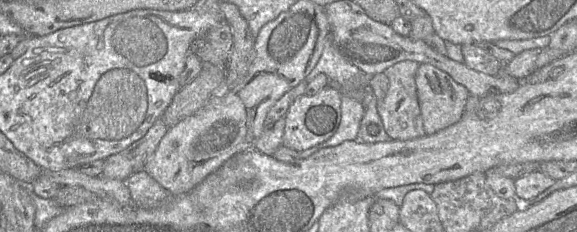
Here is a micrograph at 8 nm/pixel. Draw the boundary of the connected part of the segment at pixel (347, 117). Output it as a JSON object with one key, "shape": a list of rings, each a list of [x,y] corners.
{"shape":[[[346,95],[341,96],[341,119],[335,134],[328,140],[299,152],[298,158],[304,159],[318,150],[326,147],[334,147],[344,141],[356,140],[358,131],[364,116],[364,105]]]}

